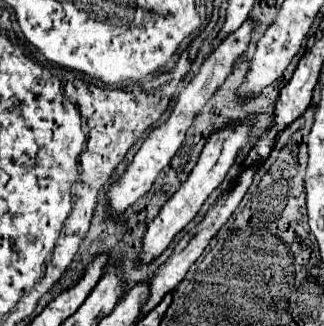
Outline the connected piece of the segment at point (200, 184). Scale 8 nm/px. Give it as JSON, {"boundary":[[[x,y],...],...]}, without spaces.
{"boundary":[[[247,123],[247,125],[241,125],[241,127],[235,127],[235,129],[223,129],[215,135],[211,135],[211,139],[207,141],[195,169],[191,171],[191,175],[187,177],[187,181],[179,187],[179,191],[161,207],[159,215],[147,225],[147,231],[143,235],[143,247],[137,255],[137,263],[145,265],[145,263],[151,263],[153,259],[157,259],[167,247],[169,243],[173,241],[173,237],[197,215],[197,211],[201,209],[201,205],[205,203],[205,199],[209,197],[209,193],[225,179],[227,171],[231,169],[233,161],[235,161],[235,155],[237,151],[249,141],[249,131],[251,131],[251,125],[253,123]]]}

